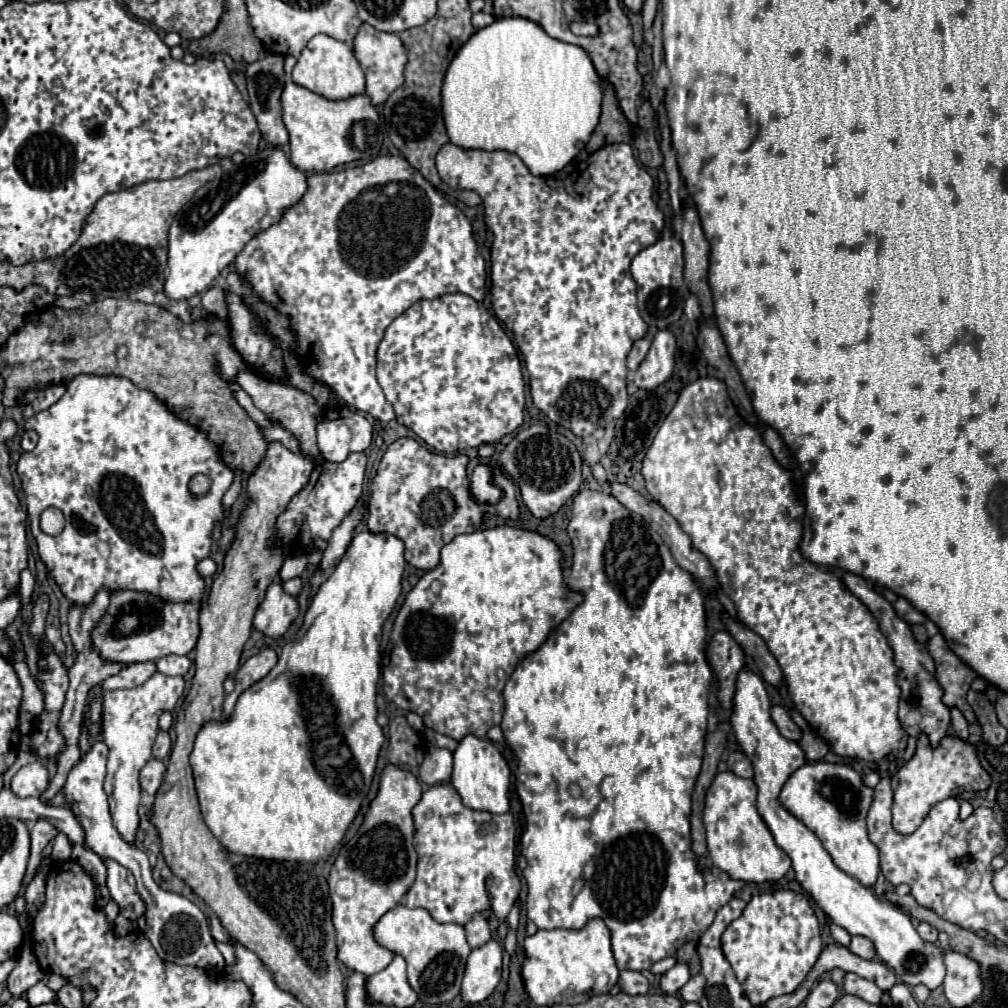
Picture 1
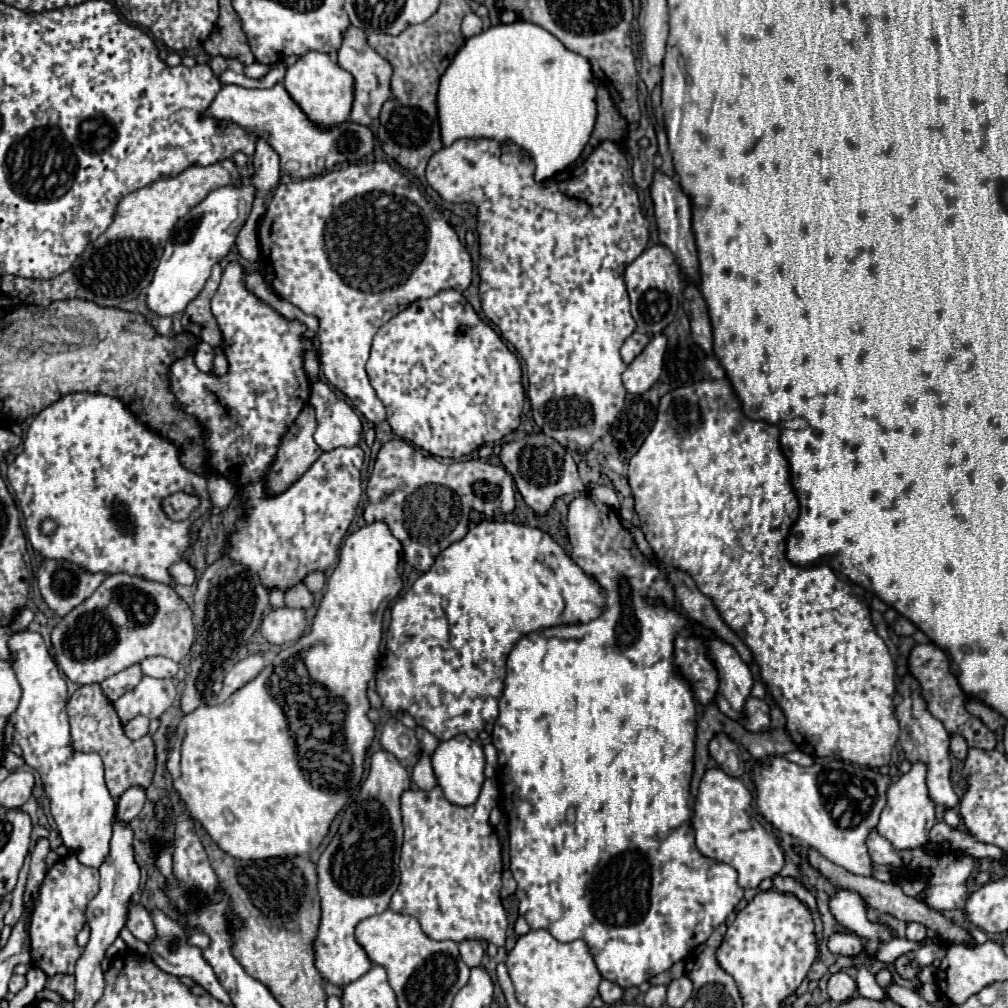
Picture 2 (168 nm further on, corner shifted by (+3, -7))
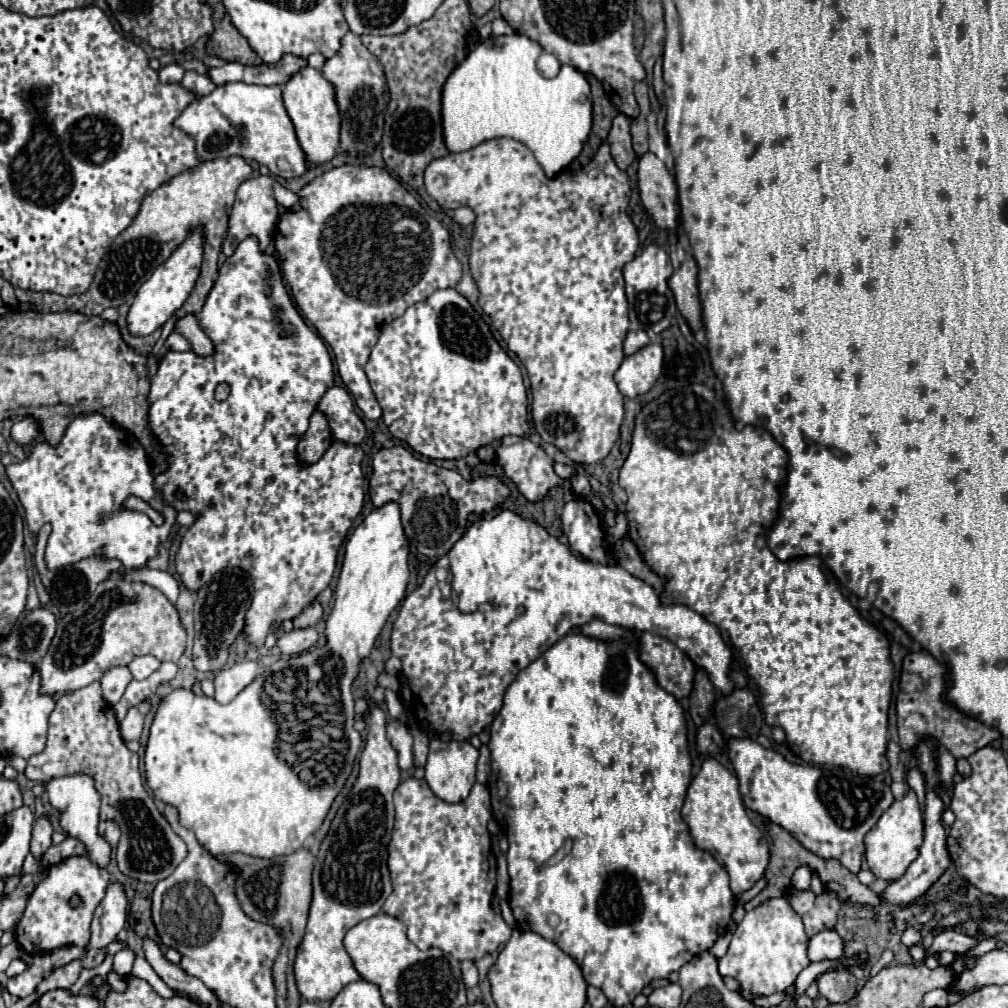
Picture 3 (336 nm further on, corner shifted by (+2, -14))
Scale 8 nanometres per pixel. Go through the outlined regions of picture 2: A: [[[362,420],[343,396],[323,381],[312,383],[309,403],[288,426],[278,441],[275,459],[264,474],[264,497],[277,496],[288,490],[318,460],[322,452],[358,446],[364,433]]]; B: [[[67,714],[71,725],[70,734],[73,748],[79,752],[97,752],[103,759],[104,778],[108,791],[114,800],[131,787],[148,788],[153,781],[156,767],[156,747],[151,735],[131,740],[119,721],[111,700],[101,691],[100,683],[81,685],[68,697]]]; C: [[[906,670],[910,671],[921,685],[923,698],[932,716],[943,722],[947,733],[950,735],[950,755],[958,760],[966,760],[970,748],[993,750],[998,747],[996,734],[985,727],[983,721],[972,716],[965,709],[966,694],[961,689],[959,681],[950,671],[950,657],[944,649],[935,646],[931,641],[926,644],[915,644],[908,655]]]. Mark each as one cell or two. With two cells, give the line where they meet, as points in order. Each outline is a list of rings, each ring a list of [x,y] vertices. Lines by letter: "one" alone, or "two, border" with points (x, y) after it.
A: two, border (310, 403), (314, 409), (316, 421), (313, 439), (322, 451)
B: one
C: two, border (950, 735), (958, 733), (970, 747)

